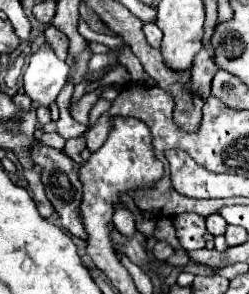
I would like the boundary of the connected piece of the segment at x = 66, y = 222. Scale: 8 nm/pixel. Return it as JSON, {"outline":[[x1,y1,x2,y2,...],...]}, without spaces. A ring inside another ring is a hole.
{"outline":[[36,143,34,145,34,151,32,151,32,159,36,161,36,165,42,165,44,167,44,173,42,173,42,179,44,179,44,185,46,185,46,195,48,199,52,201,58,217,60,217,60,223,76,237,80,239,88,239,88,233,82,225,82,219,80,219,80,203,82,203,82,183,78,179,78,171,80,171,80,165,70,159,68,155,64,155,62,151,58,149,52,149,52,147,46,147,44,143]]}

